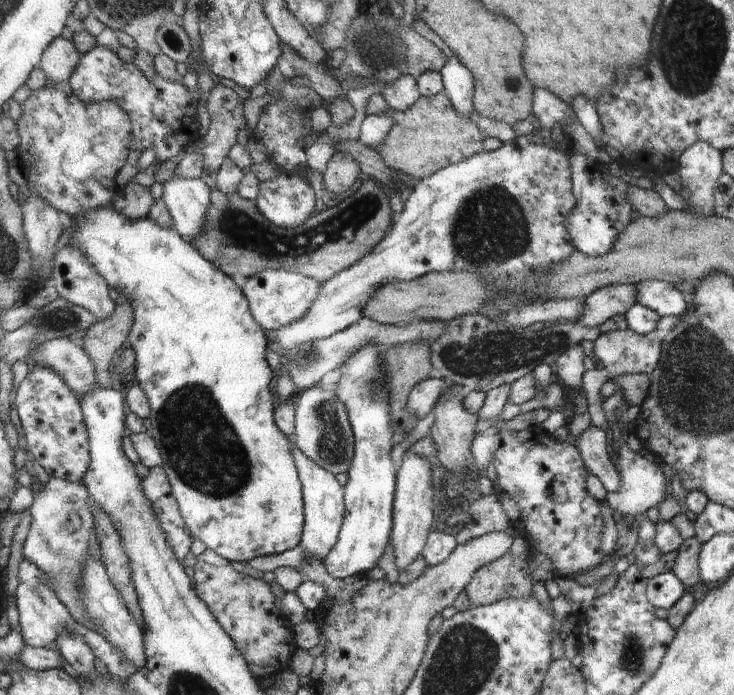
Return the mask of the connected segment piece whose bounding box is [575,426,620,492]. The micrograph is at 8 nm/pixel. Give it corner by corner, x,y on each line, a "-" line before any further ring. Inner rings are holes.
593,426
583,431
575,443
588,471
600,478
607,492
616,492
620,477
616,463
608,456
608,444
609,434

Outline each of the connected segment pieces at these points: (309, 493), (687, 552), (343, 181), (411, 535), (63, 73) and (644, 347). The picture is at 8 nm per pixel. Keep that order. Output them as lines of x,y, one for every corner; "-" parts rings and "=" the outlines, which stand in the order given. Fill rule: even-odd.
296,446
293,451
295,464
298,468
300,479
303,484
303,512
305,514
303,527
302,550
316,560
323,561
335,548
339,540
339,532
342,530
344,519
344,502
342,502
342,488
336,482
336,478
327,469
320,468
311,457
304,456
304,452
=
692,536
684,539
677,550
677,557
672,570
685,588
692,588
694,584
700,582
698,559
702,545
702,542
696,540
696,536
=
337,150
326,166
326,172
323,174
324,184
330,192
346,192
356,182
360,172
360,166
350,152
=
406,451
402,458
402,466
398,476
395,498
395,526
392,531
391,544
395,548
396,564
400,571
405,571
422,554
422,546
426,546
426,536
430,536
432,528
432,466
427,457
412,451
=
60,37
46,50
40,67
48,80
65,83
66,80
71,80
83,55
76,42
=
628,327
624,330
609,330
600,333
593,343
594,351
598,354
596,360
611,377
616,375
647,374
649,375
658,366
662,341
656,331
644,336
632,332

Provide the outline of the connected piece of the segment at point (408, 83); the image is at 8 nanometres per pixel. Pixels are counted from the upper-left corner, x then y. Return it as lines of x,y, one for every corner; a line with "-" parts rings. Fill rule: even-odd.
411,74
400,76
395,84
385,82
381,94
384,96
386,104
398,115
414,106
421,95
418,80

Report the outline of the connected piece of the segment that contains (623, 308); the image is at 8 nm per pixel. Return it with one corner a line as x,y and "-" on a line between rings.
635,284
608,285
584,299
584,313
574,322
588,328
598,328
616,315
624,315
638,299

